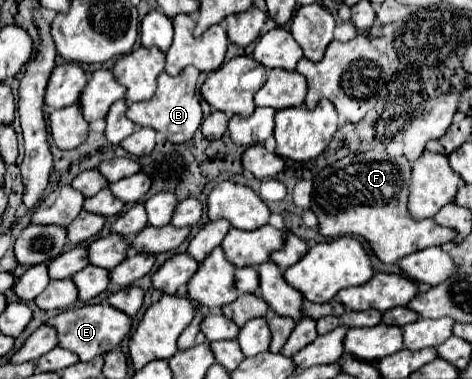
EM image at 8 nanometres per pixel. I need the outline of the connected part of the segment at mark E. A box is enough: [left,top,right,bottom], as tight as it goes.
[47,302,131,362]

